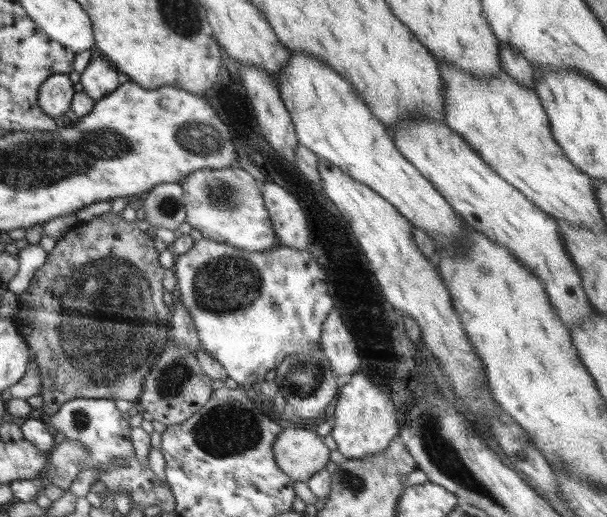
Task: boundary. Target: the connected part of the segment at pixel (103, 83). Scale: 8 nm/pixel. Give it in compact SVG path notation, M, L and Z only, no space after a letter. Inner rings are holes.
M93 59L82 71L80 82L83 85L83 92L97 101L120 86L119 71L107 61Z

